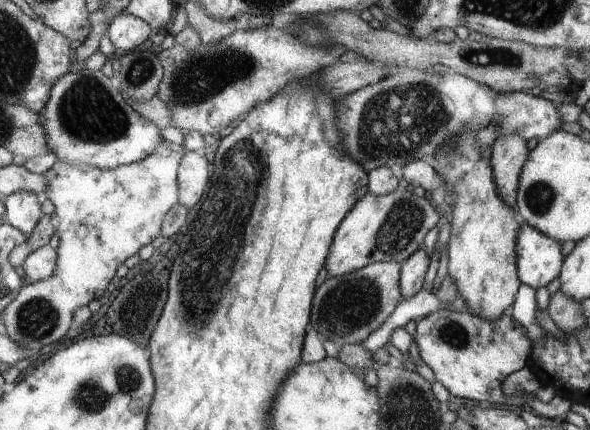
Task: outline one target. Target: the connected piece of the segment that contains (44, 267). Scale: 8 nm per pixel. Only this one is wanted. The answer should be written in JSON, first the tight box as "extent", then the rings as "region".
{"extent":[19,246,57,282],"region":[[[43,246],[33,250],[19,266],[24,281],[38,282],[50,278],[57,271],[57,250]]]}

